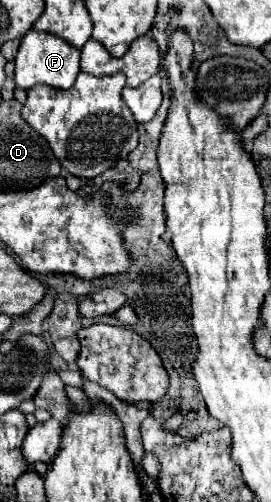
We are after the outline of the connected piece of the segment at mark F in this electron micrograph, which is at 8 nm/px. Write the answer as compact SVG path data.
M30 30L22 38L16 54L16 84L20 88L28 90L36 84L48 84L48 86L66 90L76 82L78 72L80 72L80 50L74 46L68 46L68 42L64 42L60 36Z

